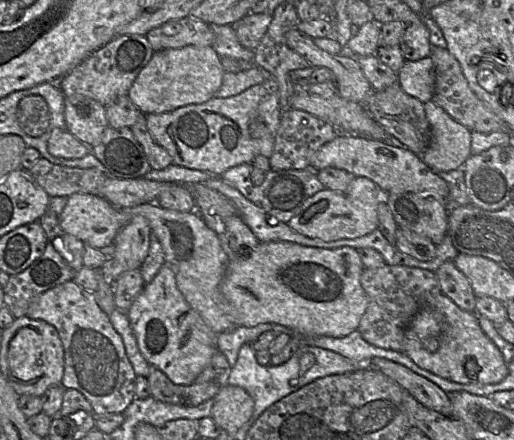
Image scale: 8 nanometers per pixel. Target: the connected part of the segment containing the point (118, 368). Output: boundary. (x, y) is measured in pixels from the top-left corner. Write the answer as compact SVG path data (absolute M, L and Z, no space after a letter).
M69 280L38 294L32 301L26 317L53 325L63 343L62 386L81 392L92 405L94 415L123 413L136 398L137 375L126 355L121 335L98 305L95 293Z

